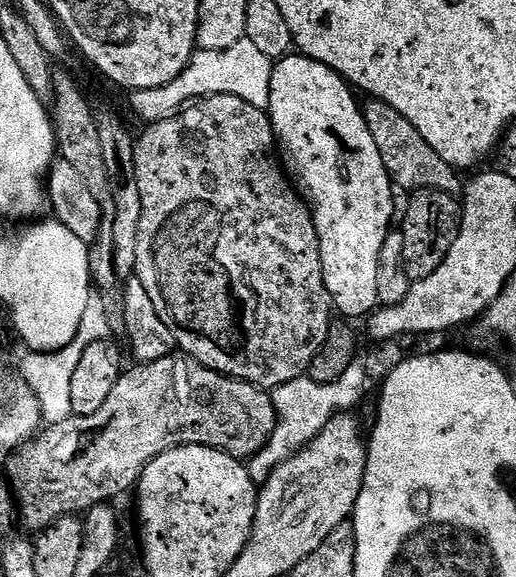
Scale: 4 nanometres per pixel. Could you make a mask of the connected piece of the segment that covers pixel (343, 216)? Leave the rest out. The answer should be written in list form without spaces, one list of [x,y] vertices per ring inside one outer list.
[[[287,55],[274,62],[266,112],[275,128],[275,139],[281,150],[286,172],[303,200],[311,207],[311,217],[315,220],[321,247],[323,278],[332,306],[338,312],[340,309],[344,318],[363,319],[374,313],[379,305],[379,256],[381,243],[385,243],[392,228],[391,216],[395,213],[395,197],[391,194],[393,182],[381,159],[381,151],[377,151],[377,143],[373,143],[373,135],[369,135],[360,102],[355,102],[354,96],[356,94],[352,86],[344,81],[341,74],[334,73],[312,57]]]

